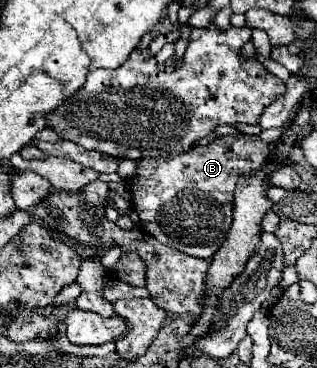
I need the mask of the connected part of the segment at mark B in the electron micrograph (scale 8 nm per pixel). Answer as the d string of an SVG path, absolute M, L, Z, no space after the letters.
M237 135L237 137L219 137L211 141L209 145L193 147L185 155L177 155L173 159L139 159L137 161L137 173L129 181L129 191L133 199L133 207L141 219L141 225L149 235L153 235L163 245L169 245L185 255L199 257L199 259L211 259L221 247L229 223L233 221L233 191L237 185L239 175L257 171L269 153L269 145L261 141L261 137L255 135Z

